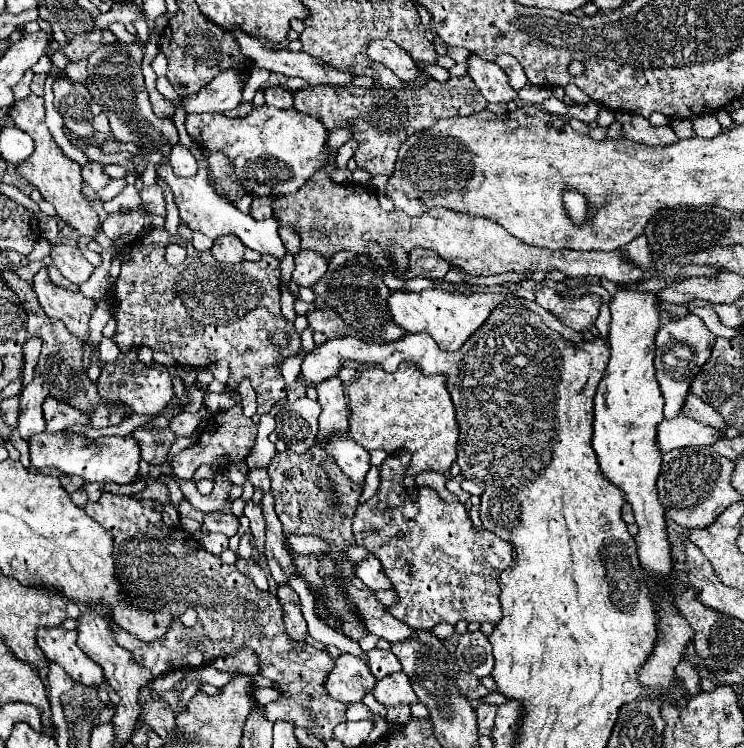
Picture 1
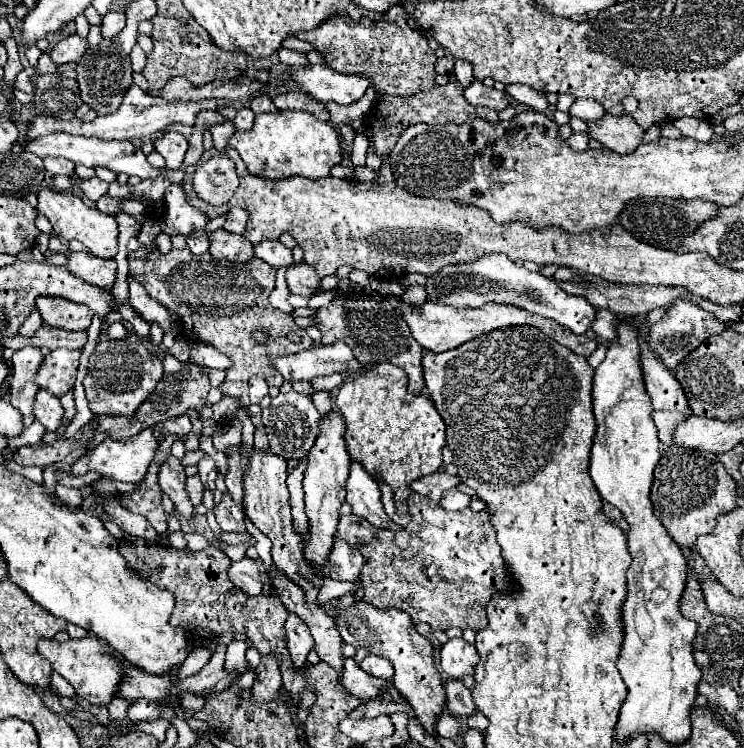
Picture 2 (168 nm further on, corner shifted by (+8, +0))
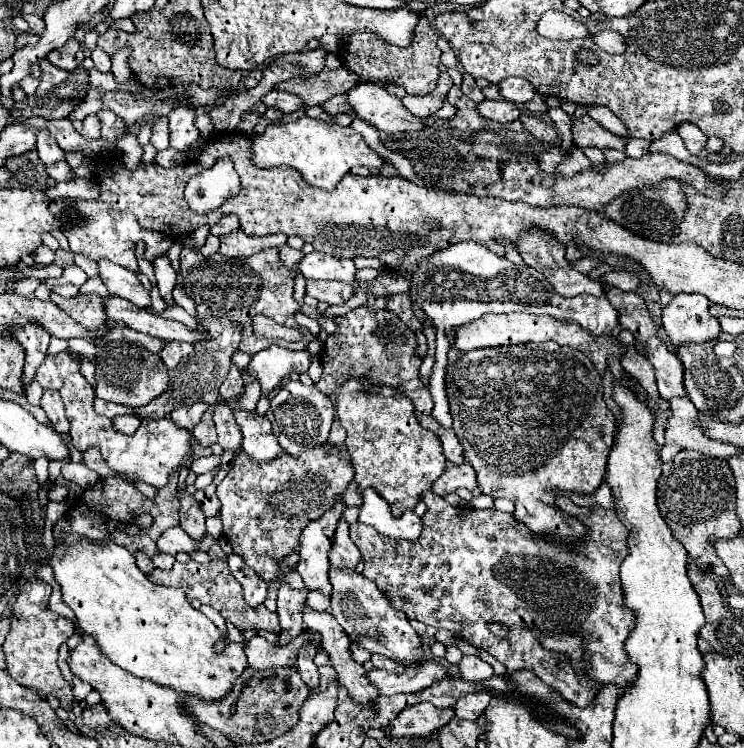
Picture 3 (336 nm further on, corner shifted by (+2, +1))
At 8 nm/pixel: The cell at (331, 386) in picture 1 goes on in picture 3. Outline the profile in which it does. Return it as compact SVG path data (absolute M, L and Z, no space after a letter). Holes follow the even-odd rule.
M336 503L330 511L326 511L322 519L310 523L300 537L300 561L296 565L296 571L308 589L316 589L324 595L330 595L328 551L334 537L334 527L344 509L344 503Z

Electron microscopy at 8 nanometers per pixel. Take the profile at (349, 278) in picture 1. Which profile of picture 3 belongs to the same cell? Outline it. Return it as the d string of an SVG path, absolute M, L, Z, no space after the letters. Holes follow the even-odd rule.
M370 307L352 309L350 313L346 313L344 317L338 319L336 333L328 335L328 339L324 343L324 349L320 355L324 373L316 387L322 393L332 395L336 391L336 387L340 387L351 377L354 379L358 377L358 379L366 379L364 383L370 387L372 385L390 385L390 387L398 389L414 403L420 425L424 429L432 431L434 435L438 435L438 439L444 447L446 459L454 465L460 465L460 463L464 463L462 445L452 429L444 429L432 417L432 395L418 377L418 369L420 369L422 361L418 357L414 357L414 349L416 349L414 331L410 331L408 327L402 327L402 323L398 323L398 319L394 319L392 315L386 315L384 309L382 311L372 311Z

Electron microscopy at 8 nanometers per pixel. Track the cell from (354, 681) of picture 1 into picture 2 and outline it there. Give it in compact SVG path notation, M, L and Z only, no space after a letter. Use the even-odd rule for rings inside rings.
M346 658L344 660L344 674L340 674L340 686L344 690L348 690L352 696L356 696L358 700L368 700L374 698L382 686L386 684L386 680L380 680L376 676L366 674L354 658Z

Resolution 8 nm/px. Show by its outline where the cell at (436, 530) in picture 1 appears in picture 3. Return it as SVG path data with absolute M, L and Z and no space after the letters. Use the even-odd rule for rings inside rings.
M431 490L423 493L421 500L428 505L428 511L421 517L422 535L414 543L384 537L374 531L374 527L366 527L362 523L350 525L350 537L356 547L360 547L364 557L362 575L374 581L398 611L406 613L410 621L416 619L424 625L456 633L460 639L494 655L510 673L520 669L536 673L562 699L576 707L588 707L594 701L598 689L608 683L622 689L622 693L630 689L630 685L636 681L638 665L634 665L624 651L624 641L634 629L636 617L634 611L624 605L624 591L618 575L618 567L628 555L628 529L622 525L612 509L592 507L590 515L576 517L586 525L588 531L578 543L564 543L558 539L542 539L532 535L532 531L526 525L518 523L510 513L502 513L496 509L478 511L472 507L452 507ZM530 561L534 563L534 577L528 577L532 575L528 571ZM490 623L500 623L508 627L512 635L492 635L492 631L488 629ZM538 631L546 635L580 635L586 673L578 675L568 655L544 649L542 643L538 643Z

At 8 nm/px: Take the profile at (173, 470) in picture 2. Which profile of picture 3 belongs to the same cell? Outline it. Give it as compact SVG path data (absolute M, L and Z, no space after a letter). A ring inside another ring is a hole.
M186 491L180 495L180 527L192 537L192 539L202 539L206 535L204 527L204 513L194 497L190 497Z

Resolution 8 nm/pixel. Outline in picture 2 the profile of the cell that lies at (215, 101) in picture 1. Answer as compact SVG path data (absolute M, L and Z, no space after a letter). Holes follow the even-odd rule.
M132 86L126 96L122 106L108 116L98 116L94 122L80 122L80 120L54 120L50 116L38 116L32 118L30 122L30 130L28 136L24 138L24 142L38 138L38 136L46 136L50 132L70 132L76 136L100 136L104 140L136 140L136 138L150 138L158 132L162 132L168 124L180 122L186 126L194 126L196 124L196 116L200 110L214 110L218 106L218 100L190 100L190 102L168 102L160 96L150 96L146 94L140 86Z

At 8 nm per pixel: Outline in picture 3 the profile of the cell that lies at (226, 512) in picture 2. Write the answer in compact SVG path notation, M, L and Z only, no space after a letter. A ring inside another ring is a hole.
M330 443L316 445L312 449L302 451L300 455L282 453L280 457L276 457L272 461L262 461L262 463L252 461L240 449L232 469L218 483L218 491L216 491L216 495L218 495L220 503L222 503L220 519L224 523L224 537L232 545L234 553L238 553L266 583L276 581L282 575L278 563L284 561L288 555L298 553L302 529L308 523L320 519L338 501L338 497L342 499L342 495L348 489L352 479L354 479L352 463L344 461L338 455L338 447L330 445Z

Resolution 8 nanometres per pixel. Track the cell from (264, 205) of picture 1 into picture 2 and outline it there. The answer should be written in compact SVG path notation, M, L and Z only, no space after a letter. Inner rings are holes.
M232 208L228 212L228 218L224 222L224 230L228 232L234 232L234 234L242 234L246 230L246 224L248 224L250 216L244 208Z

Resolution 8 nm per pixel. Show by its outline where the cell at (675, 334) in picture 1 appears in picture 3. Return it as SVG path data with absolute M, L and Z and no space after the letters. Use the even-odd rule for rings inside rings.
M678 293L662 309L662 325L676 347L718 337L720 323L710 315L708 307L710 301L704 295Z

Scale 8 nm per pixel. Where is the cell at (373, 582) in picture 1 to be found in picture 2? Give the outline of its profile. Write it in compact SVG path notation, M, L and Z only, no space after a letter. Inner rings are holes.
M336 540L328 556L328 574L332 580L360 582L360 572L364 568L364 556L350 548L344 540Z

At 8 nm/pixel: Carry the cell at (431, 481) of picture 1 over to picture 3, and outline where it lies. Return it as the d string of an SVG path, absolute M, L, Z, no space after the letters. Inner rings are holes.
M462 463L456 467L448 467L432 485L432 491L436 495L454 493L458 487L466 487L468 491L474 491L478 487L476 483L476 471L470 463Z

